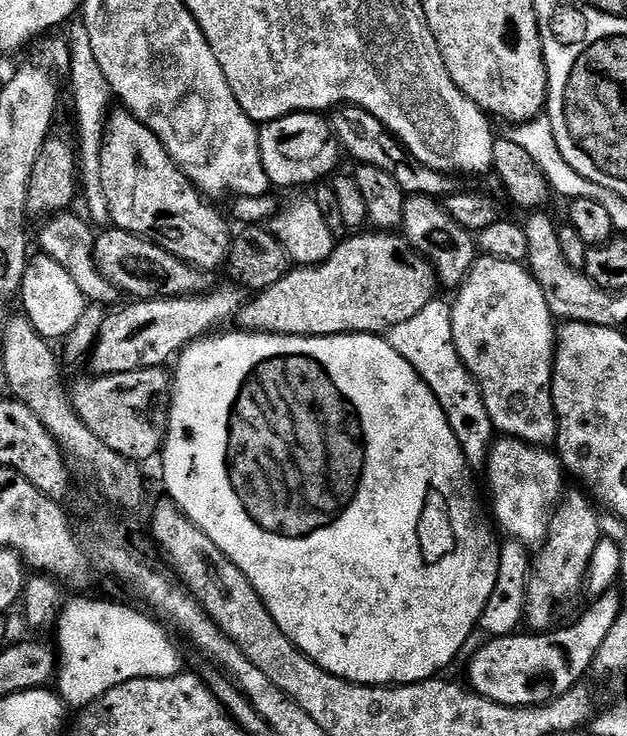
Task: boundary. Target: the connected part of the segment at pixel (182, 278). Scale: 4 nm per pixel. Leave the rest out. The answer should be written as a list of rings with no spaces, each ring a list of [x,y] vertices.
[[[115,226],[103,229],[94,246],[96,265],[115,287],[135,299],[200,295],[215,285],[213,273],[198,269],[170,254],[165,248]]]

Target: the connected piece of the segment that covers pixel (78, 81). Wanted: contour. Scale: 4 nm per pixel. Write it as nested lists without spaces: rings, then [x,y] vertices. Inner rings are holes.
[[[74,22],[70,28],[70,64],[68,74],[70,74],[70,86],[76,108],[76,118],[78,120],[78,164],[82,175],[82,192],[86,194],[86,204],[90,214],[89,219],[98,226],[107,225],[110,222],[109,207],[106,203],[105,190],[101,184],[101,147],[104,145],[104,132],[107,124],[107,117],[111,109],[114,93],[106,76],[94,57],[94,48],[90,43],[90,34],[87,27],[82,22]]]

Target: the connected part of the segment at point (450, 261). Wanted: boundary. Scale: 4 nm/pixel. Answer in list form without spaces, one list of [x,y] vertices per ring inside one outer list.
[[[409,195],[404,202],[402,235],[432,264],[436,279],[451,290],[459,289],[478,259],[477,237],[451,217],[445,205],[431,196]]]

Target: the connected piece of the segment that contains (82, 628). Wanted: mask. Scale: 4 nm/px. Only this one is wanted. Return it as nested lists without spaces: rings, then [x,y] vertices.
[[[72,600],[63,605],[59,609],[58,619],[55,621],[54,627],[56,626],[56,641],[54,641],[55,647],[58,649],[59,656],[59,668],[58,675],[55,677],[54,684],[58,689],[58,695],[61,700],[64,701],[65,705],[71,706],[73,709],[79,710],[84,705],[89,704],[97,700],[102,694],[106,694],[114,686],[122,686],[126,682],[131,680],[140,680],[143,676],[174,676],[181,671],[180,668],[180,652],[171,644],[170,641],[164,637],[164,632],[151,620],[148,616],[143,616],[140,612],[135,612],[132,608],[127,608],[124,604],[111,604],[108,600]]]

